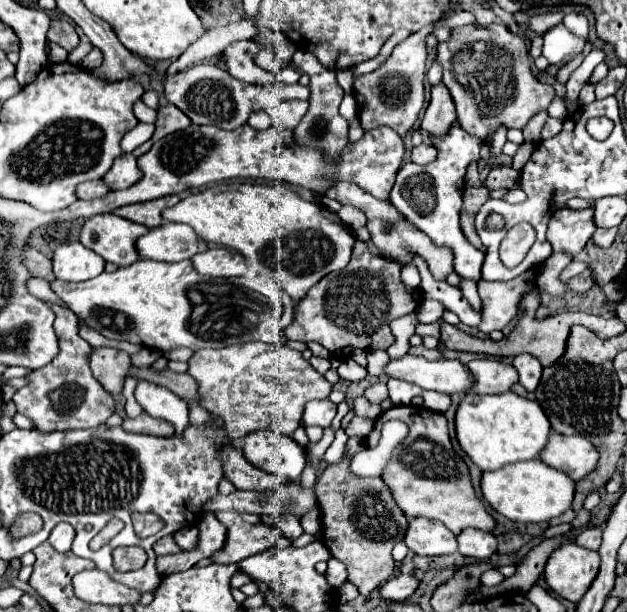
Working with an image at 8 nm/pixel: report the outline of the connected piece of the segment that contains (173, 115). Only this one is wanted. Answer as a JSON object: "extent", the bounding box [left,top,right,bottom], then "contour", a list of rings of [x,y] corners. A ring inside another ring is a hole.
{"extent":[153,104,191,140],"contour":[[[167,104],[157,110],[157,120],[155,120],[155,134],[153,140],[161,140],[167,134],[173,134],[177,130],[183,130],[191,124],[191,120],[173,104]]]}

